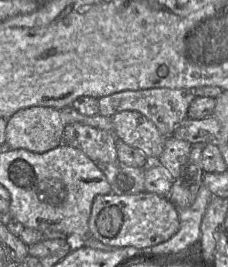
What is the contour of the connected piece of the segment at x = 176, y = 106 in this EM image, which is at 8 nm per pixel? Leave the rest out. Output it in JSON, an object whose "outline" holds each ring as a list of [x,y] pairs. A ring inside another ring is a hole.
{"outline":[[[155,88],[126,90],[98,99],[99,114],[112,117],[123,111],[135,111],[149,119],[165,137],[173,137],[175,128],[187,118],[187,111],[195,96],[189,89]]]}

